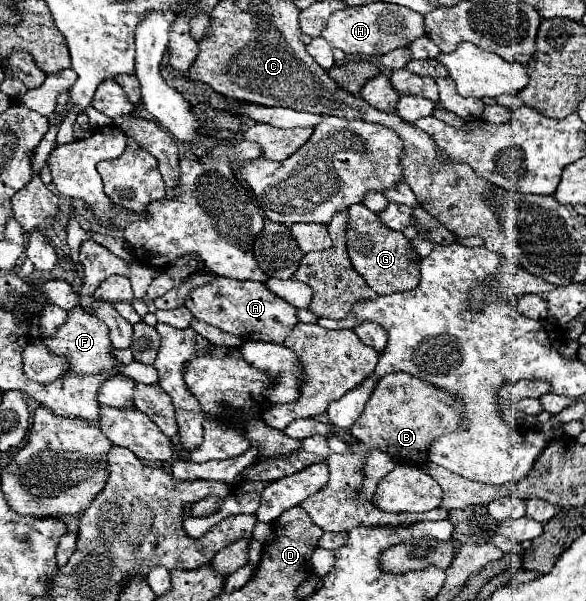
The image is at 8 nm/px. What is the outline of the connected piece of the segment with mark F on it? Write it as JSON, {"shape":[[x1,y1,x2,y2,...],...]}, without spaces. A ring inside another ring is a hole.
{"shape":[[77,307,75,311,69,311,69,319,57,329,57,333,49,339,45,339,45,343,51,347,51,351,55,355,63,355,65,359,69,359,71,363,71,373,77,375,87,375,87,373,101,373,107,371,115,365,119,365,117,359,111,357,111,341,109,341,109,329,107,325,97,319,95,315,85,313,81,307]]}

